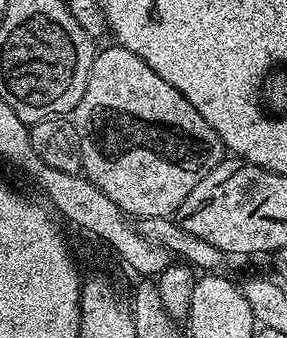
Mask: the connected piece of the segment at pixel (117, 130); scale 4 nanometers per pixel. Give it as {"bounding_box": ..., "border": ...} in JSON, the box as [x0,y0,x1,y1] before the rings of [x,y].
{"bounding_box":[72,45,224,219],"border":[[[121,45],[113,46],[106,47],[103,51],[101,48],[95,54],[92,69],[88,73],[88,85],[84,85],[84,97],[80,97],[80,101],[72,113],[76,137],[80,141],[81,174],[90,179],[92,185],[96,185],[96,189],[100,189],[100,193],[104,193],[110,200],[116,201],[118,208],[125,211],[127,216],[138,219],[173,216],[180,209],[180,205],[184,205],[184,197],[188,197],[188,193],[192,193],[192,189],[196,189],[196,185],[200,185],[200,181],[204,181],[204,177],[208,177],[208,173],[212,173],[212,169],[216,169],[216,165],[222,162],[224,158],[222,142],[216,129],[212,129],[212,125],[208,125],[208,121],[204,121],[204,117],[200,117],[200,113],[196,113],[196,109],[190,104],[188,97],[184,97],[184,93],[172,89],[172,85],[168,85],[168,81],[164,81],[164,77],[160,77],[160,73],[156,73],[156,69],[152,69],[140,57],[136,57],[136,53],[132,53]]]}

